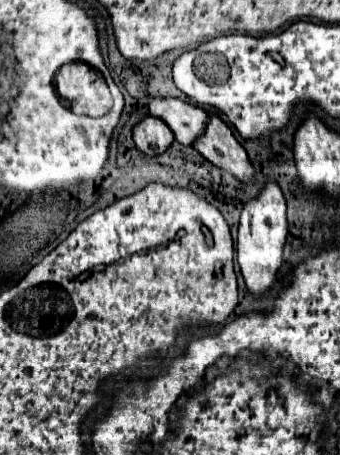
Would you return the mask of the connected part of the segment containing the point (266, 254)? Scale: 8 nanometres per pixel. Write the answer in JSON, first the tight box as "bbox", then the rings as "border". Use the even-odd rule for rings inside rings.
{"bbox":[236,182,288,296],"border":[[[268,182],[264,192],[246,202],[242,216],[240,216],[240,230],[238,230],[238,244],[236,244],[236,254],[238,254],[238,264],[244,276],[244,282],[248,286],[248,292],[254,296],[266,294],[272,284],[276,282],[278,270],[282,266],[282,250],[286,242],[288,226],[286,226],[286,200],[282,196],[282,190],[278,188],[276,182]]]}

